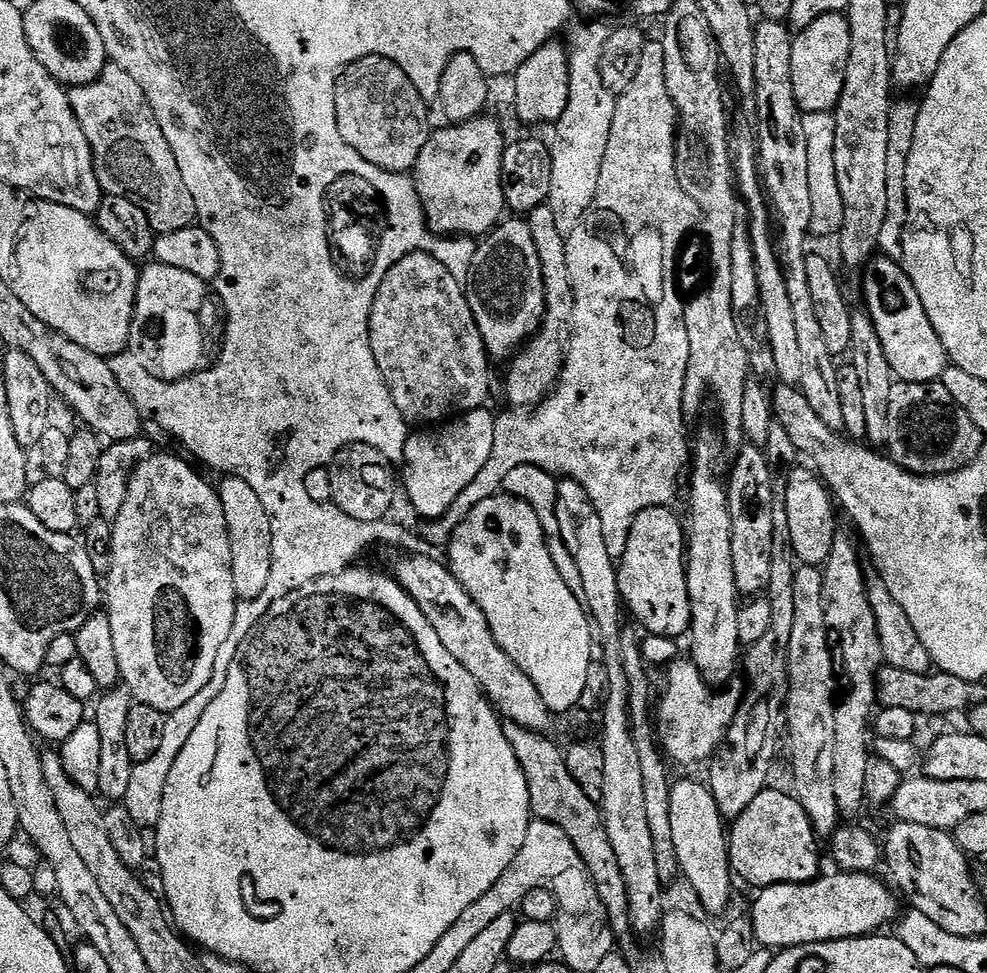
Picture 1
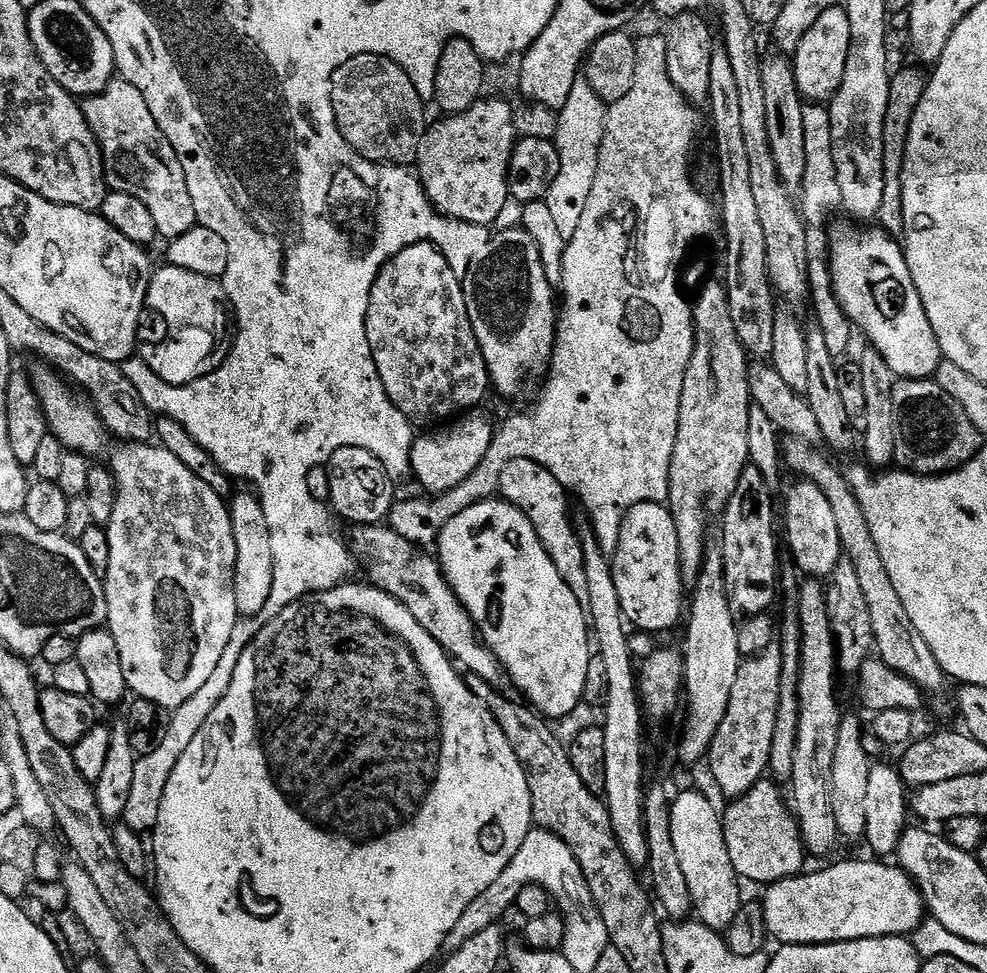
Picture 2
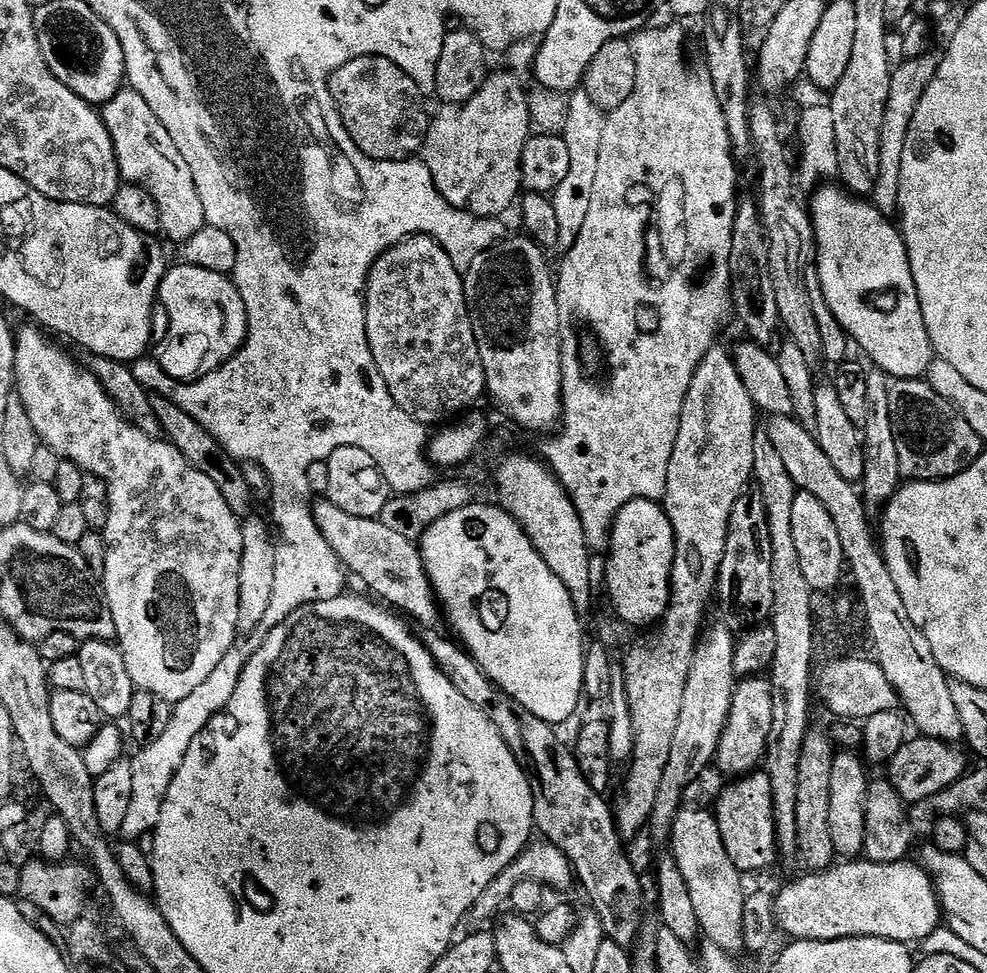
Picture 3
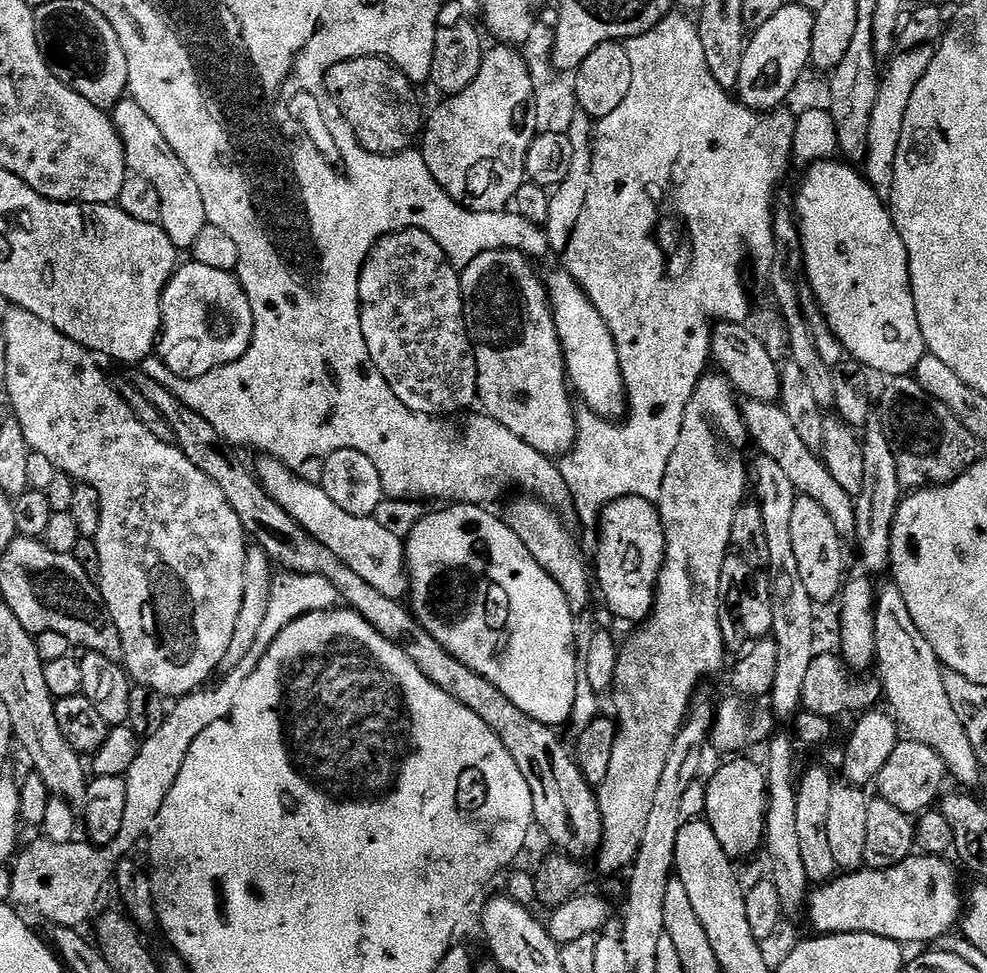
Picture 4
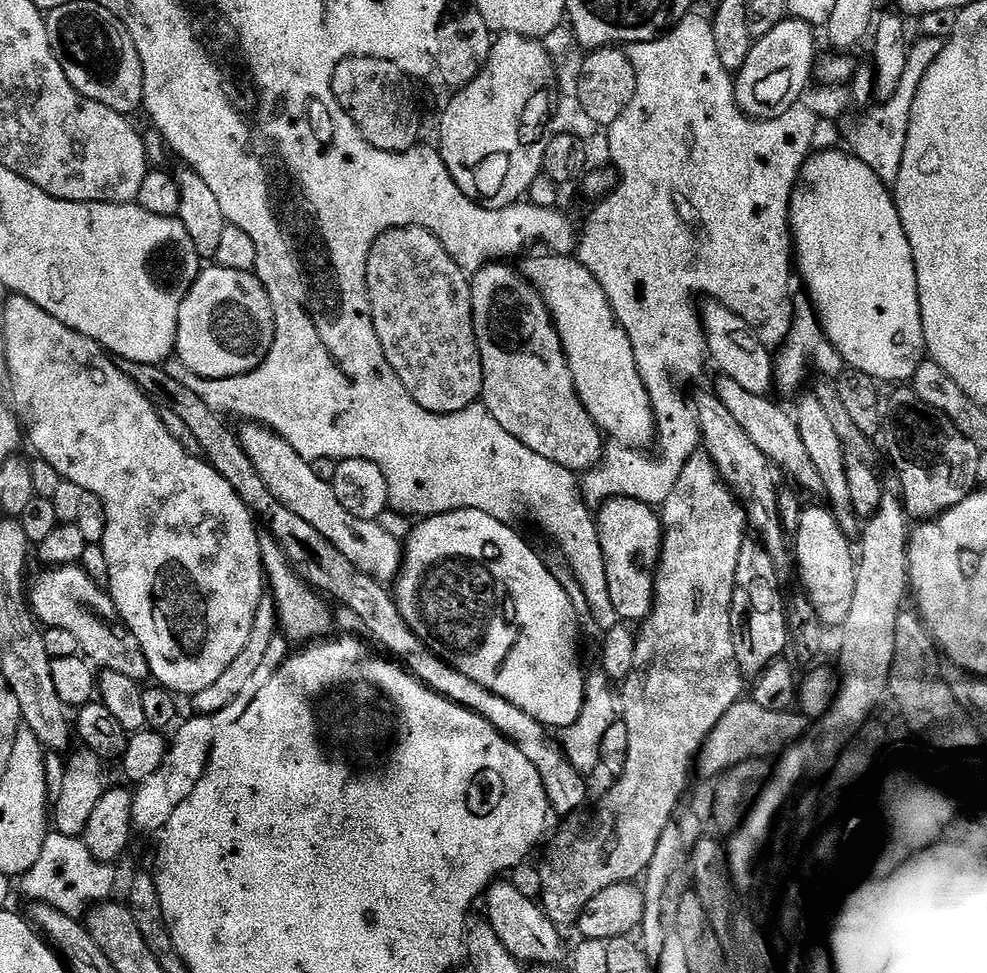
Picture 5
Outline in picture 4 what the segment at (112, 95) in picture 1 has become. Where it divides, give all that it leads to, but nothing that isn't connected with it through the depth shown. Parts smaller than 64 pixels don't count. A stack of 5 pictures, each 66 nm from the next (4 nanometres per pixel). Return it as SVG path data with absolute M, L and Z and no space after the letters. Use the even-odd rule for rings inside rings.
M125 98L111 109L112 123L120 131L124 139L124 146L128 150L128 166L133 173L141 176L141 181L147 182L155 188L161 198L161 218L159 223L170 234L170 238L182 250L190 250L198 242L206 228L209 227L206 202L202 198L202 190L198 182L190 176L190 170L174 154L170 142L166 142L166 134L158 130L154 118L138 106L138 102Z

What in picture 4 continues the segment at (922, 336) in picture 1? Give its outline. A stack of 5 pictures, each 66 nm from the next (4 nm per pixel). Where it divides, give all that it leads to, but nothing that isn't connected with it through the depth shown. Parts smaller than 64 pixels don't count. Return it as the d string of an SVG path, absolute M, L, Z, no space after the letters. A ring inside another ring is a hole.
M839 159L820 160L817 164L811 165L804 176L804 181L800 184L800 189L796 192L796 204L794 211L797 221L800 225L800 237L804 247L804 266L806 273L807 287L811 288L812 293L816 295L816 301L820 304L824 316L828 319L828 325L832 332L840 340L845 353L851 359L863 364L865 368L873 373L881 372L884 378L895 378L897 376L912 376L915 373L918 362L926 355L924 339L922 338L922 326L918 326L918 310L914 310L914 294L912 293L912 283L910 282L910 270L908 269L908 251L898 234L896 224L892 220L892 213L885 197L879 196L868 181L867 175L856 172L857 169L851 163L841 162Z

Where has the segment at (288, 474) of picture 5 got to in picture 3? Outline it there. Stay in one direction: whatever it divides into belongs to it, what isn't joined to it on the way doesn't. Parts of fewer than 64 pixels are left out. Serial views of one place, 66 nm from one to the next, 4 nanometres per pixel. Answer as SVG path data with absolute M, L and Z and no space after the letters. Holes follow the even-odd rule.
M327 502L313 503L312 516L318 530L322 530L322 538L326 538L330 548L338 554L341 565L351 575L353 572L377 601L405 617L413 616L418 623L424 624L420 626L425 629L437 627L436 623L442 620L442 609L432 591L417 541L402 538L397 532L382 526L378 518L354 518L354 514L346 514L346 510L338 510L338 506Z

